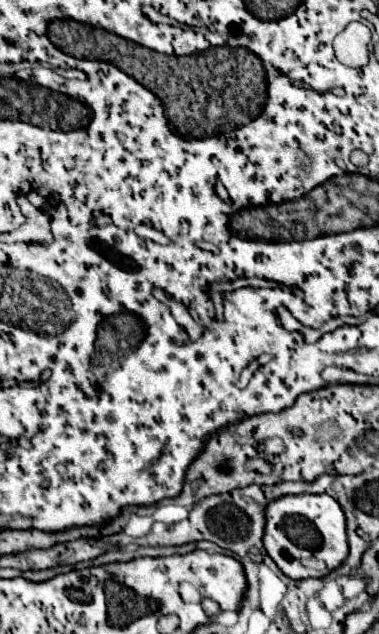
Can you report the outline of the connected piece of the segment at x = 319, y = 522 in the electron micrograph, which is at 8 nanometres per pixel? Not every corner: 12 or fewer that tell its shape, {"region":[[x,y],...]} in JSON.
{"region":[[330,495],[266,509],[264,547],[286,577],[322,579],[350,555]]}

